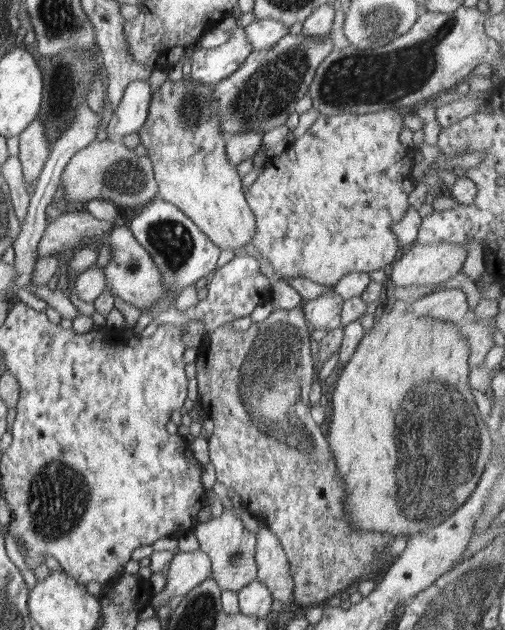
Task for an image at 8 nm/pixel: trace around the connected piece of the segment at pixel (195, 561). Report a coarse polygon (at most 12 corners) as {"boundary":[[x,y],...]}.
{"boundary":[[201,549],[180,552],[168,563],[164,590],[153,593],[158,610],[212,576]]}

